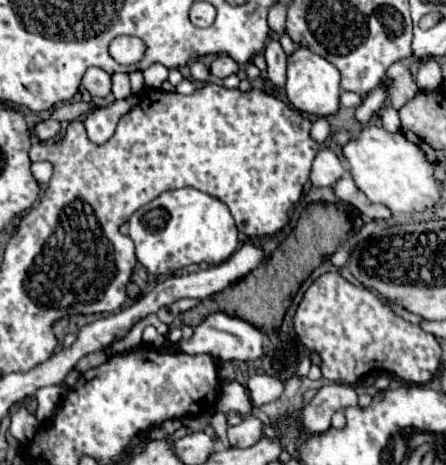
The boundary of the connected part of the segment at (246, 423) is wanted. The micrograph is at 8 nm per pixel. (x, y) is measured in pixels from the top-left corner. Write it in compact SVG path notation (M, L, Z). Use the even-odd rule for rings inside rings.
M244 416L238 426L228 428L228 440L236 448L250 448L262 436L262 422L256 416Z

